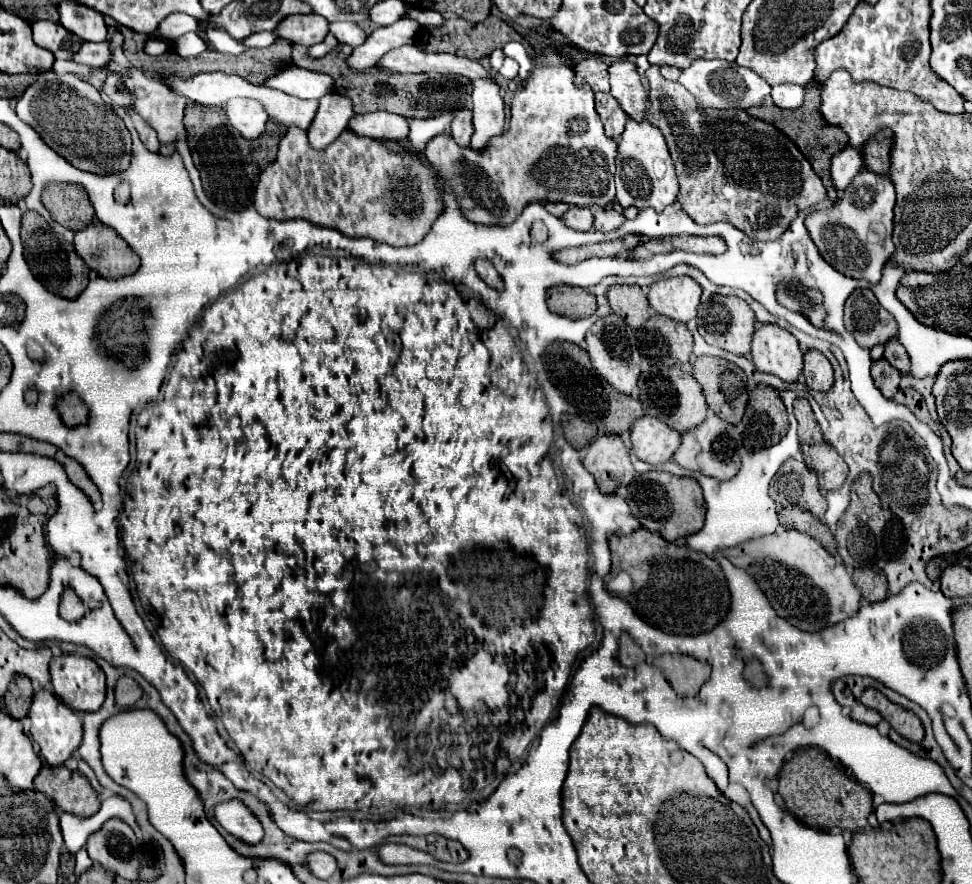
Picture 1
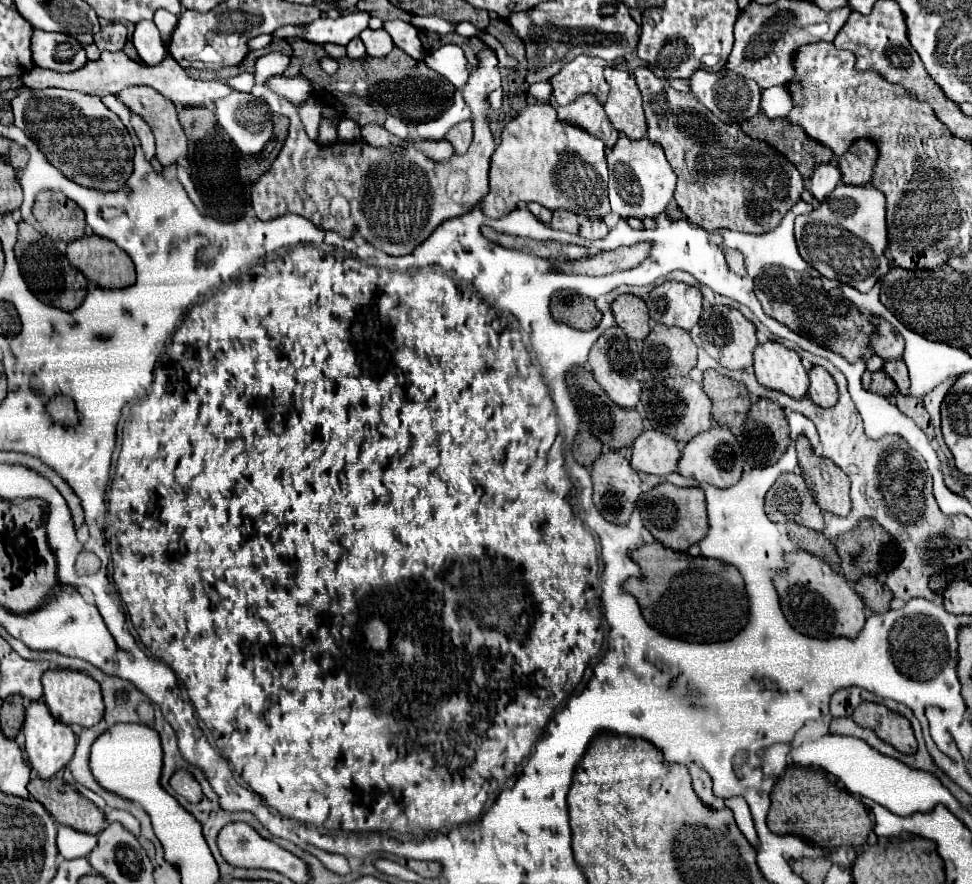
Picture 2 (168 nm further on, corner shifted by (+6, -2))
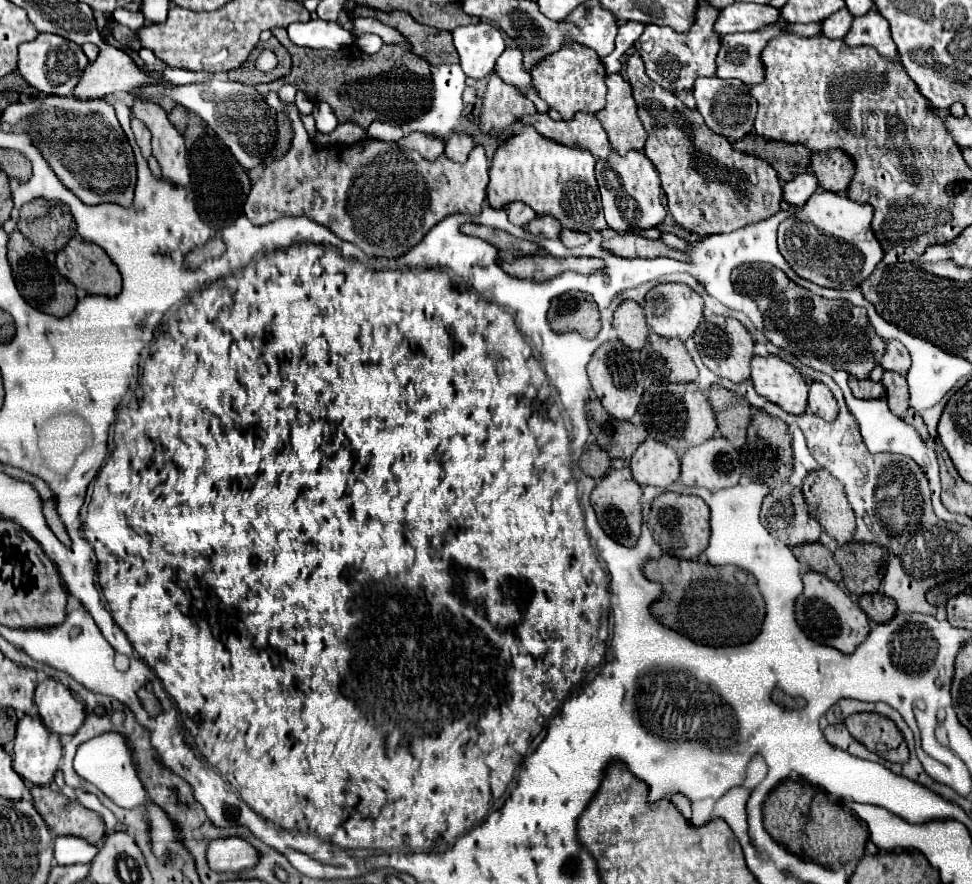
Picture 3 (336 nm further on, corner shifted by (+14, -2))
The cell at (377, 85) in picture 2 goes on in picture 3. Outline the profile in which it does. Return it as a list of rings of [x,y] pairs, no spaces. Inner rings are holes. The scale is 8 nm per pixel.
[[[272,28],[272,34],[278,38],[278,42],[290,52],[292,56],[292,70],[288,76],[272,82],[272,84],[258,84],[256,90],[266,96],[272,90],[278,90],[282,84],[294,84],[296,90],[306,92],[306,96],[310,100],[316,102],[326,102],[330,104],[332,112],[336,114],[338,122],[356,122],[362,128],[368,128],[374,120],[384,120],[384,122],[396,122],[398,126],[416,120],[418,116],[422,116],[432,102],[432,74],[430,74],[430,64],[426,60],[422,60],[420,56],[414,56],[408,50],[402,50],[398,46],[384,46],[378,54],[366,56],[360,48],[356,48],[356,44],[350,44],[346,48],[340,48],[336,52],[332,50],[310,50],[310,48],[302,48],[290,42],[288,34],[284,28]]]

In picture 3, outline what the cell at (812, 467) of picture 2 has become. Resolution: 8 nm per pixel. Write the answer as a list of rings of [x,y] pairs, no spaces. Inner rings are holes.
[[[820,468],[806,476],[802,494],[810,508],[810,516],[820,522],[822,530],[828,532],[838,546],[848,544],[856,532],[856,518],[842,484]]]

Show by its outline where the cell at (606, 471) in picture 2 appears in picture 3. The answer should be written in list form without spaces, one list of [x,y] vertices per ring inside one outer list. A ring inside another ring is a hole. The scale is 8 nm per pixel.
[[[610,468],[610,472],[602,480],[598,480],[590,496],[590,502],[592,502],[592,508],[596,510],[602,530],[612,540],[628,548],[632,548],[638,542],[640,528],[642,528],[642,488],[634,482],[630,468],[624,468],[624,470]]]

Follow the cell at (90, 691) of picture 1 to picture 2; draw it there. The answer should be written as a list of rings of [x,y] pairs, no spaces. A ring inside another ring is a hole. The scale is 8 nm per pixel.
[[[54,668],[42,674],[42,686],[44,686],[44,702],[54,718],[62,720],[64,724],[80,724],[80,726],[96,726],[100,722],[104,714],[104,702],[98,682],[92,676],[86,676],[84,672],[72,672],[70,668],[68,670]]]

